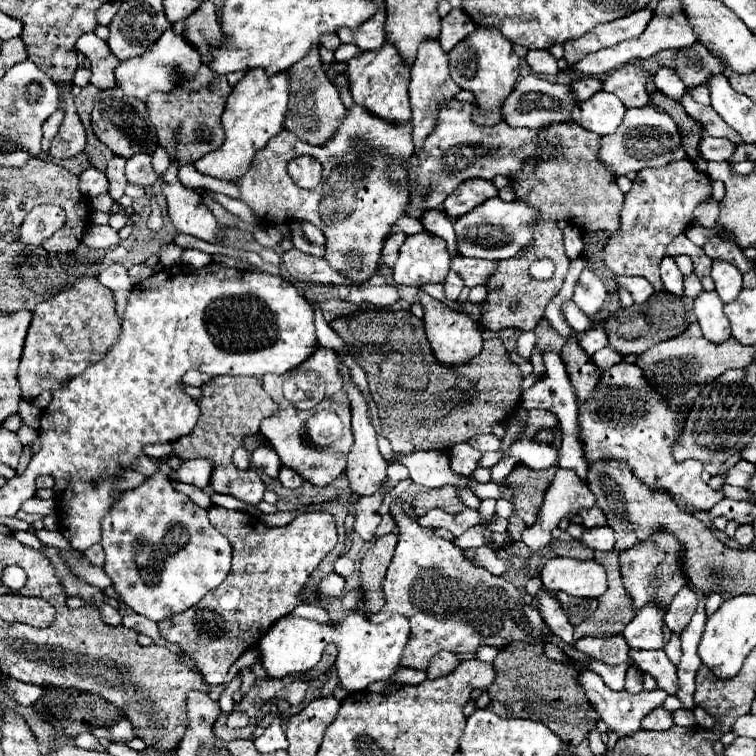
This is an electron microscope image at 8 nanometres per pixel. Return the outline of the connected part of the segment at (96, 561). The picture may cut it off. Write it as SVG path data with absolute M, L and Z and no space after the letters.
M100 544L90 546L90 550L84 550L84 556L90 560L92 566L104 568L104 552L102 552L102 546Z

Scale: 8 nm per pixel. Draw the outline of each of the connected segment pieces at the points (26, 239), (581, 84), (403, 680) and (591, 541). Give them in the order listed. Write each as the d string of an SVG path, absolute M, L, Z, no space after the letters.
M36 206L20 226L18 240L26 246L42 246L64 224L64 212L58 206Z
M580 78L580 80L574 80L570 84L570 88L574 90L576 98L582 102L582 100L588 100L590 96L594 96L596 92L602 90L602 80L600 78Z
M404 668L404 670L398 670L396 676L390 682L398 682L398 684L422 684L424 680L426 680L426 672L424 670Z
M610 526L588 528L588 530L584 530L580 542L594 550L612 550L614 548L614 530L610 530Z

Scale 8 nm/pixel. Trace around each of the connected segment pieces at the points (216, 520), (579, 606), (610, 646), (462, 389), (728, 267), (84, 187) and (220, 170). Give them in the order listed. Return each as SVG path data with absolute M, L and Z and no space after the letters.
M212 506L208 518L234 548L230 574L196 606L162 620L158 626L166 640L176 642L194 658L204 680L216 686L224 682L230 666L246 646L256 644L278 618L292 612L298 604L312 600L302 600L300 590L320 560L336 546L336 526L334 516L328 512L302 512L282 528L268 528L252 514L220 506Z
M558 592L556 598L558 598L562 610L566 612L568 620L574 626L578 626L586 618L590 618L598 606L598 600L594 600L594 598L576 598L576 596L568 596L564 592Z
M618 634L618 636L608 636L608 638L596 638L596 636L584 636L574 644L580 652L584 652L586 656L600 660L604 664L610 666L618 666L624 664L628 660L628 646L626 640Z
M358 310L330 322L332 330L346 342L350 356L366 370L368 386L382 420L382 432L390 440L394 454L406 456L414 450L448 452L454 444L466 442L476 434L492 434L494 424L504 422L520 406L520 366L508 360L508 352L500 338L484 340L484 350L468 364L442 366L430 350L422 320L410 314L412 312L406 310Z
M714 260L710 276L722 302L734 302L734 298L738 298L738 294L742 292L742 272L734 264L726 260Z
M88 168L80 174L80 190L88 198L96 198L100 194L106 194L110 190L110 182L106 172L100 172L96 168Z
M262 68L248 70L228 96L226 110L222 114L222 126L226 132L222 148L202 156L194 164L194 168L206 176L220 180L236 180L238 176L242 176L248 170L256 150L264 148L272 136L284 130L288 98L290 98L290 74L286 70L276 74L266 74L266 70Z

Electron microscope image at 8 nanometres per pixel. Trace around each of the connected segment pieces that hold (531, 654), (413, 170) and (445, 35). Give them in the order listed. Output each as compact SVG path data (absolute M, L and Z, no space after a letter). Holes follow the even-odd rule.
M512 642L504 646L494 660L496 680L488 688L490 704L488 710L500 718L530 718L544 722L564 744L578 746L592 728L596 728L596 712L586 702L583 688L579 684L579 672L574 666L562 666L544 656L542 642L526 646L526 642Z
M452 100L448 104L442 104L438 110L438 126L434 128L434 132L426 138L426 144L420 150L420 156L414 154L410 158L410 168L408 168L408 182L410 182L410 192L412 192L412 206L416 210L432 210L432 208L442 208L444 198L464 180L470 178L484 178L484 180L492 180L494 176L502 174L512 178L514 174L522 172L522 166L526 164L536 164L538 160L544 162L544 158L540 158L540 140L542 140L542 132L534 130L534 128L512 128L506 122L498 122L494 126L476 126L476 122L472 120L474 110L478 110L474 104L466 104L466 102L458 102ZM426 188L432 188L430 196L422 202L420 192L424 192Z
M458 8L450 10L450 14L446 14L440 22L442 30L440 30L440 46L444 52L450 52L462 38L466 38L470 32L474 32L476 24Z

